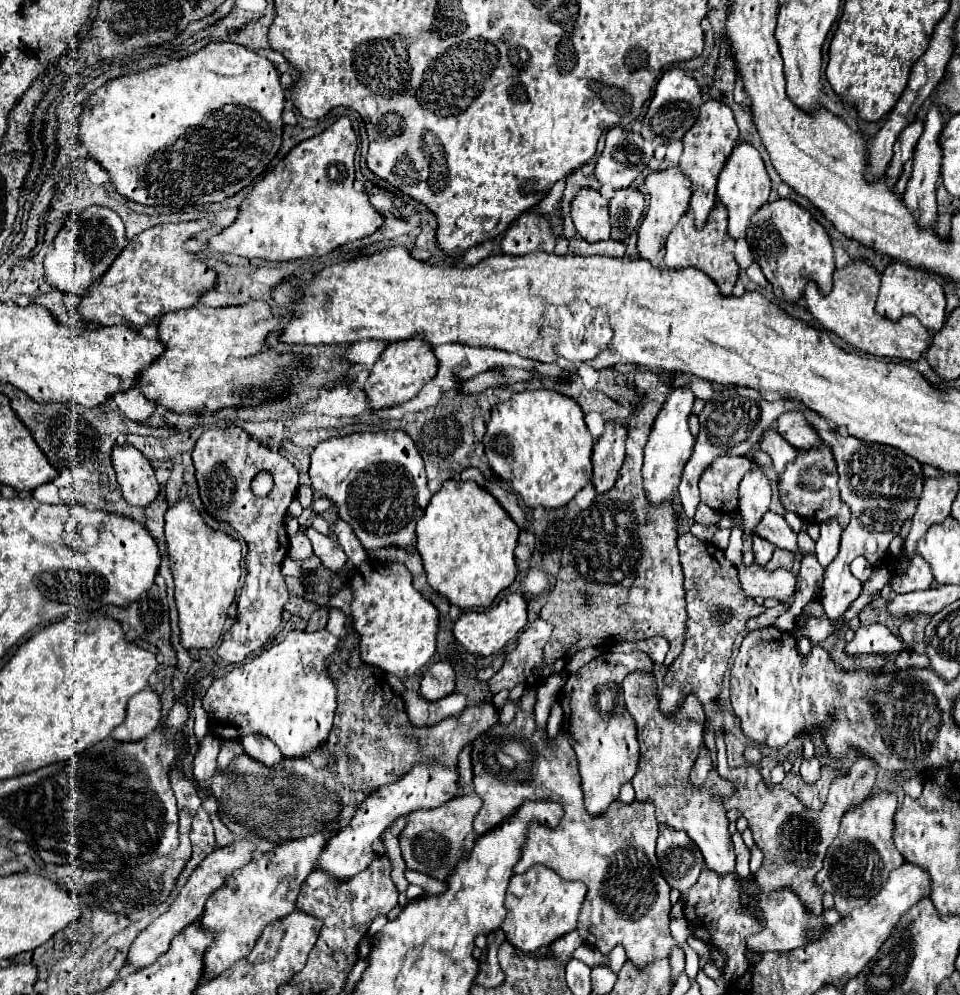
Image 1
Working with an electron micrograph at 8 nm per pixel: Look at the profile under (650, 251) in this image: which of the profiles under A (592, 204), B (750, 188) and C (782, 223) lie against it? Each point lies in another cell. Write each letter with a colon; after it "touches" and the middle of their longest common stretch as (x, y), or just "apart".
A: apart
B: apart
C: apart

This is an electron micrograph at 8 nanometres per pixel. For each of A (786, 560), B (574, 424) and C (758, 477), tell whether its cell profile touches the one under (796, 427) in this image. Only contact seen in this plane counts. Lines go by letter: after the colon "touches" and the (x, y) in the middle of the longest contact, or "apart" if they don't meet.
A: apart
B: apart
C: apart

